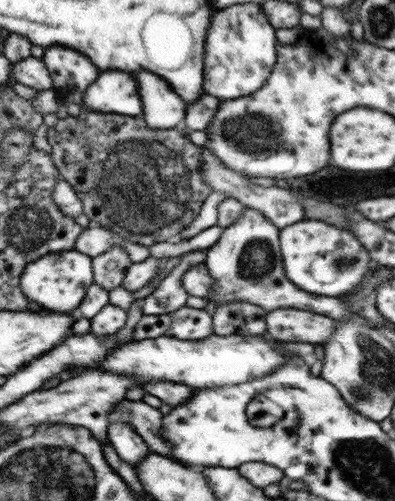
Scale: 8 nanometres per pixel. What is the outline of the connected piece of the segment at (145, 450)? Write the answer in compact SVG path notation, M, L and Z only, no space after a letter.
M116 423L110 427L110 439L120 451L120 455L138 467L150 453L150 445L144 441L144 437L134 429L132 423Z

